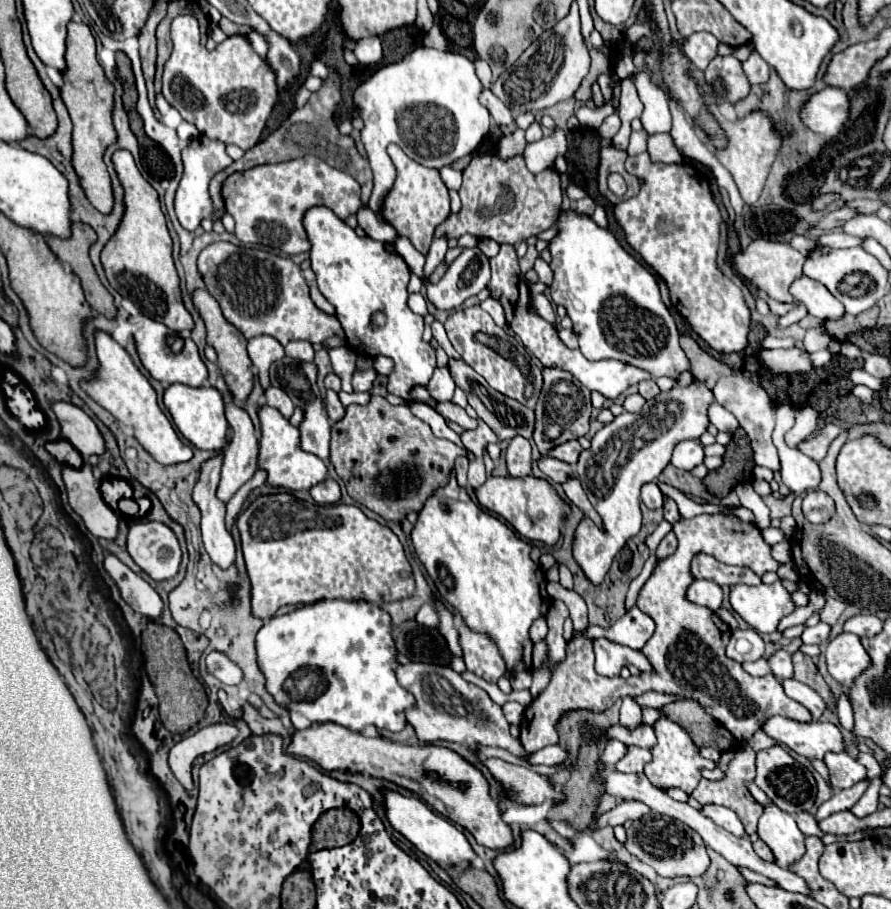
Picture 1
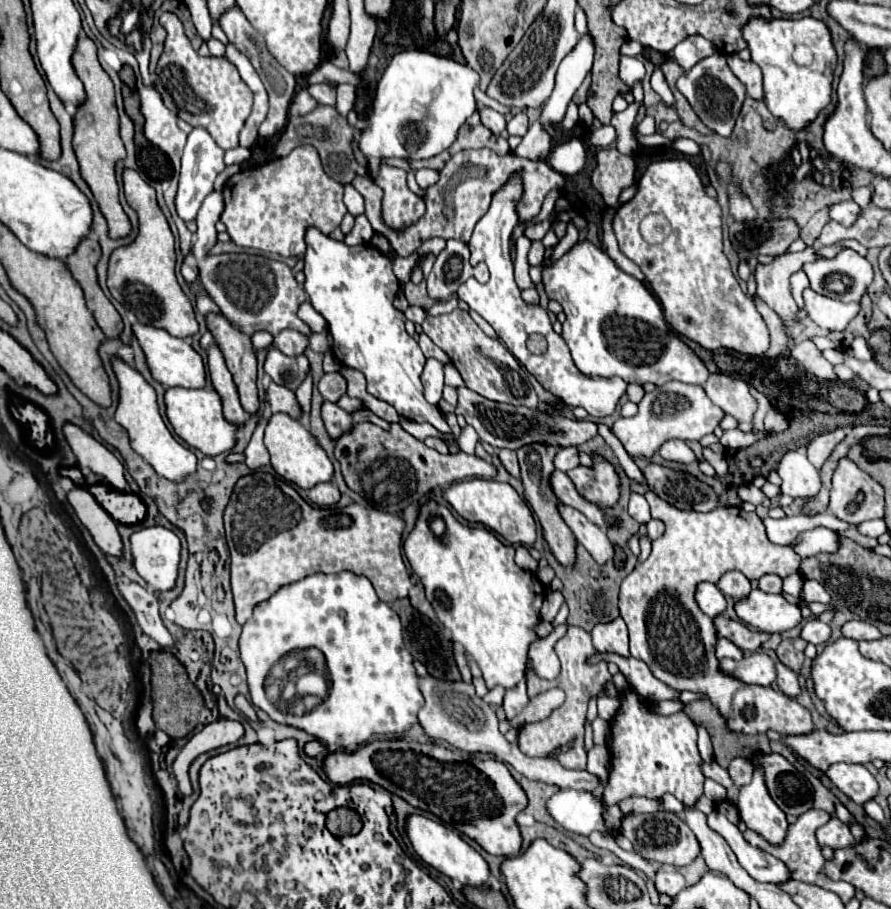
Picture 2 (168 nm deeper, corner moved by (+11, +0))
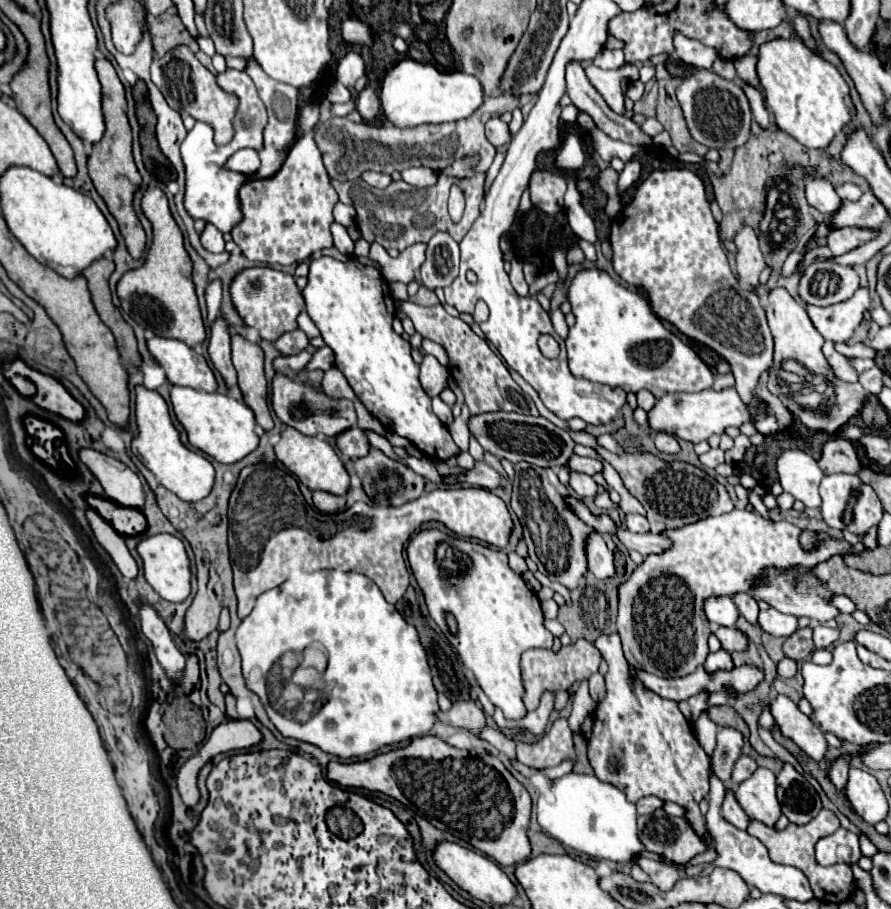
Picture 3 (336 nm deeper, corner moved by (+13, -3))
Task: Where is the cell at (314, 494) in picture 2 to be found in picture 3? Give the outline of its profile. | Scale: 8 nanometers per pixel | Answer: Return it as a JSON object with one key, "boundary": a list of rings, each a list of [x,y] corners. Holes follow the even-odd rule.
{"boundary":[[[314,491],[312,500],[314,500],[314,507],[318,508],[320,512],[326,512],[326,514],[344,510],[344,506],[346,506],[344,496],[336,496],[336,494],[330,494],[330,492]]]}

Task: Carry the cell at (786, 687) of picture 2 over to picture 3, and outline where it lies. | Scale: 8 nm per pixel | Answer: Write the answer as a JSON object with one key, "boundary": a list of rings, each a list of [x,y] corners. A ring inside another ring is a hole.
{"boundary":[[[782,658],[776,666],[778,670],[778,676],[780,678],[794,678],[796,676],[796,662],[790,660],[790,658]]]}

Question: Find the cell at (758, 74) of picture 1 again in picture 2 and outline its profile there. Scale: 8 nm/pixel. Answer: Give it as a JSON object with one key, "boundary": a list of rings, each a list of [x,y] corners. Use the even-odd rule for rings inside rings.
{"boundary":[[[728,55],[726,59],[732,73],[744,83],[748,95],[760,101],[764,97],[764,91],[762,91],[762,71],[758,69],[758,65],[754,65],[752,61],[742,61],[738,55]]]}

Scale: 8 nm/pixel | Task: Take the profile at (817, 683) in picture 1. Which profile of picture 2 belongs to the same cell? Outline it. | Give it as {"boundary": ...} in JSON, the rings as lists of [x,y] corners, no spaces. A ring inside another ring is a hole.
{"boundary":[[[802,637],[784,639],[784,641],[778,645],[776,655],[778,655],[778,659],[780,659],[786,667],[790,667],[790,669],[794,669],[794,671],[798,673],[800,667],[802,667],[802,663],[804,663],[804,649],[806,649],[806,645],[808,645],[808,643],[806,643]]]}

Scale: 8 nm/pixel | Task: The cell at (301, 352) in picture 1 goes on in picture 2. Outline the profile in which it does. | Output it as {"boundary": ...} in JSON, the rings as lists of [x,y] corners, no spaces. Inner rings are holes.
{"boundary":[[[284,329],[274,337],[274,347],[290,357],[302,355],[304,349],[308,347],[308,335],[298,333],[294,329]]]}

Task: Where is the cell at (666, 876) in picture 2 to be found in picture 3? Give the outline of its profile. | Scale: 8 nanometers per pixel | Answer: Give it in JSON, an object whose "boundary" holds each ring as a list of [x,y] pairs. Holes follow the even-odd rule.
{"boundary":[[[638,858],[638,866],[650,876],[652,884],[658,886],[660,890],[668,892],[668,888],[672,888],[672,884],[676,884],[676,880],[680,880],[680,874],[676,868],[656,862],[656,860],[646,860],[646,858]]]}

